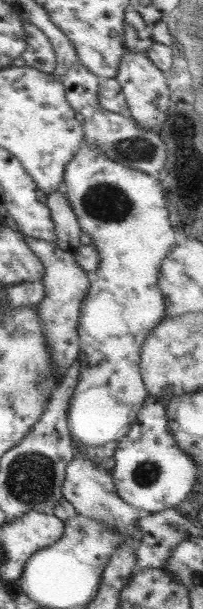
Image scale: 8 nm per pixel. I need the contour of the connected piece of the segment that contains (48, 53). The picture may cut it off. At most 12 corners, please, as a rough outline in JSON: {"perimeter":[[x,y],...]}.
{"perimeter":[[22,20],[27,48],[21,58],[44,73],[57,66],[45,33]]}

